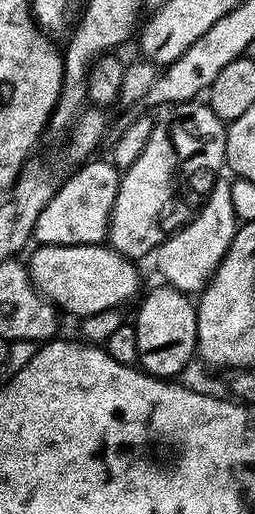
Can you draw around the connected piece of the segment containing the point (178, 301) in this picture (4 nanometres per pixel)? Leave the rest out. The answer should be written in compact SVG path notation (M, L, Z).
M159 284L148 295L139 299L140 307L136 310L136 335L138 336L139 369L154 378L175 379L197 357L196 333L198 320L193 299L182 290L175 290L170 285Z

